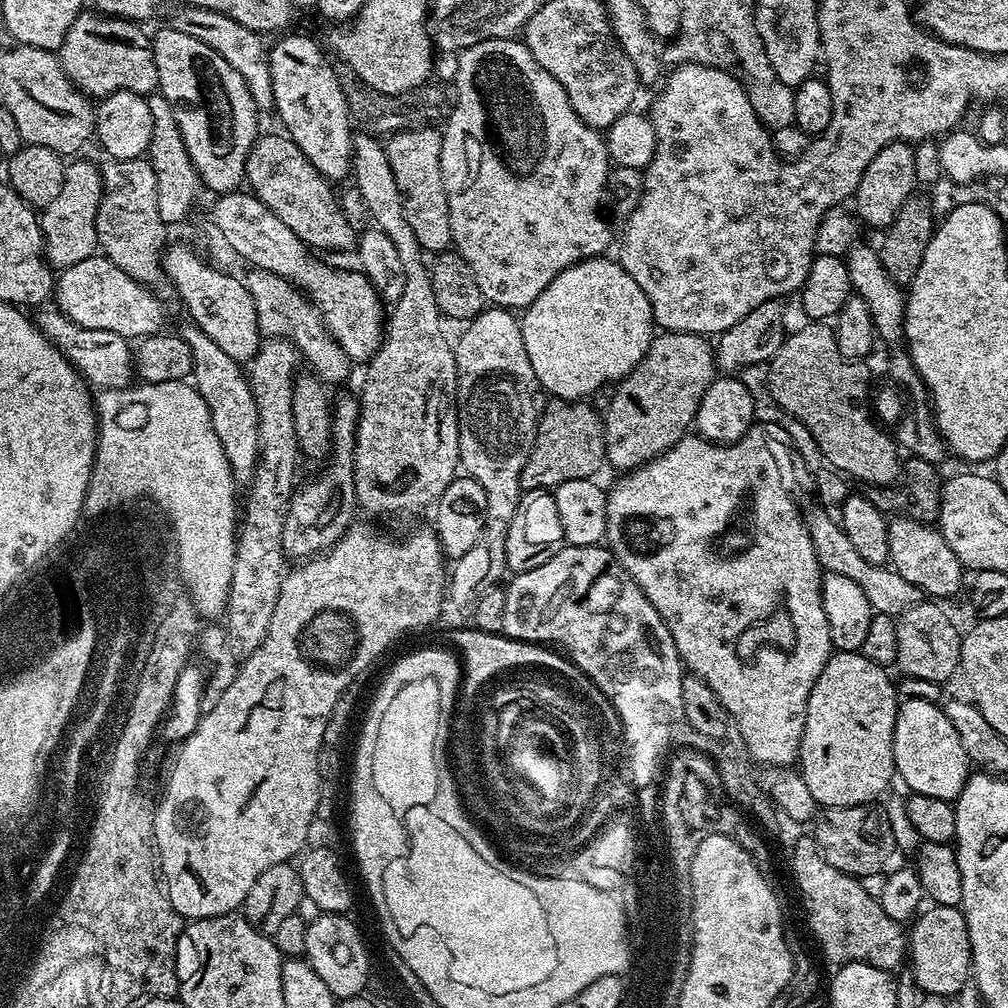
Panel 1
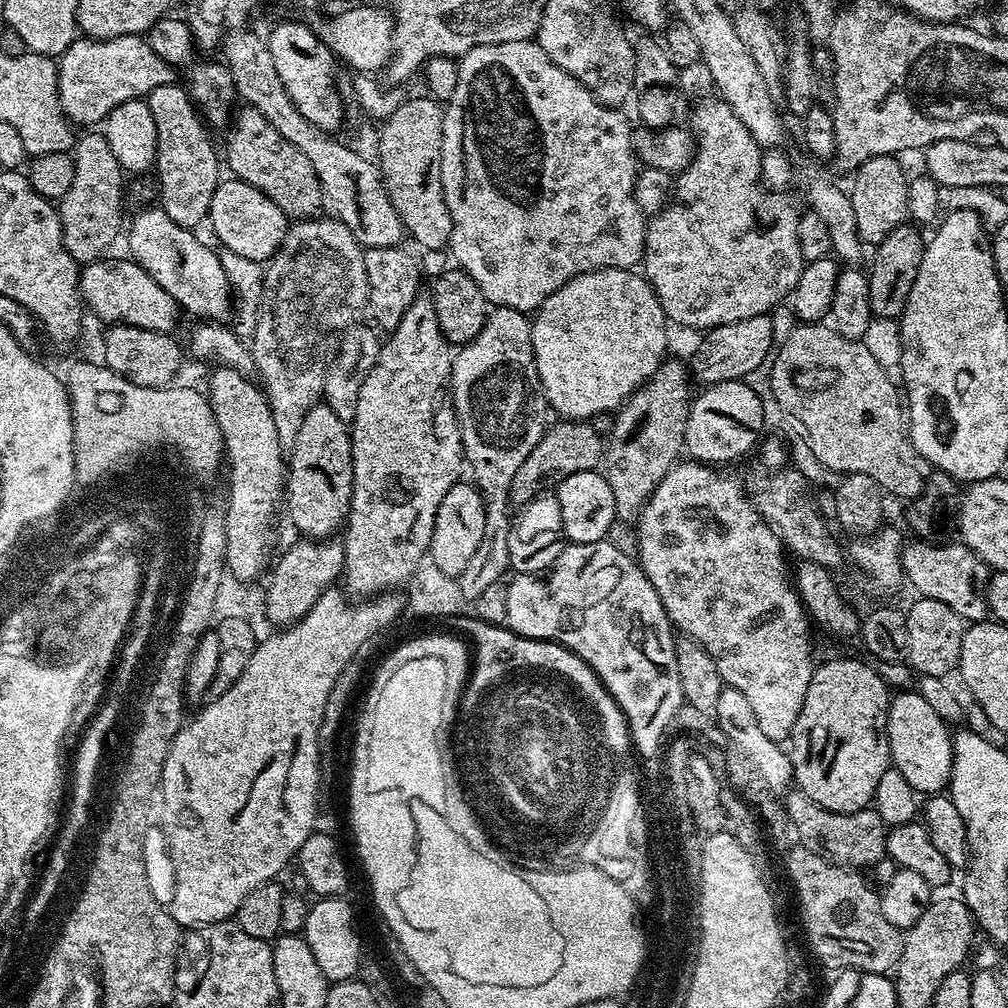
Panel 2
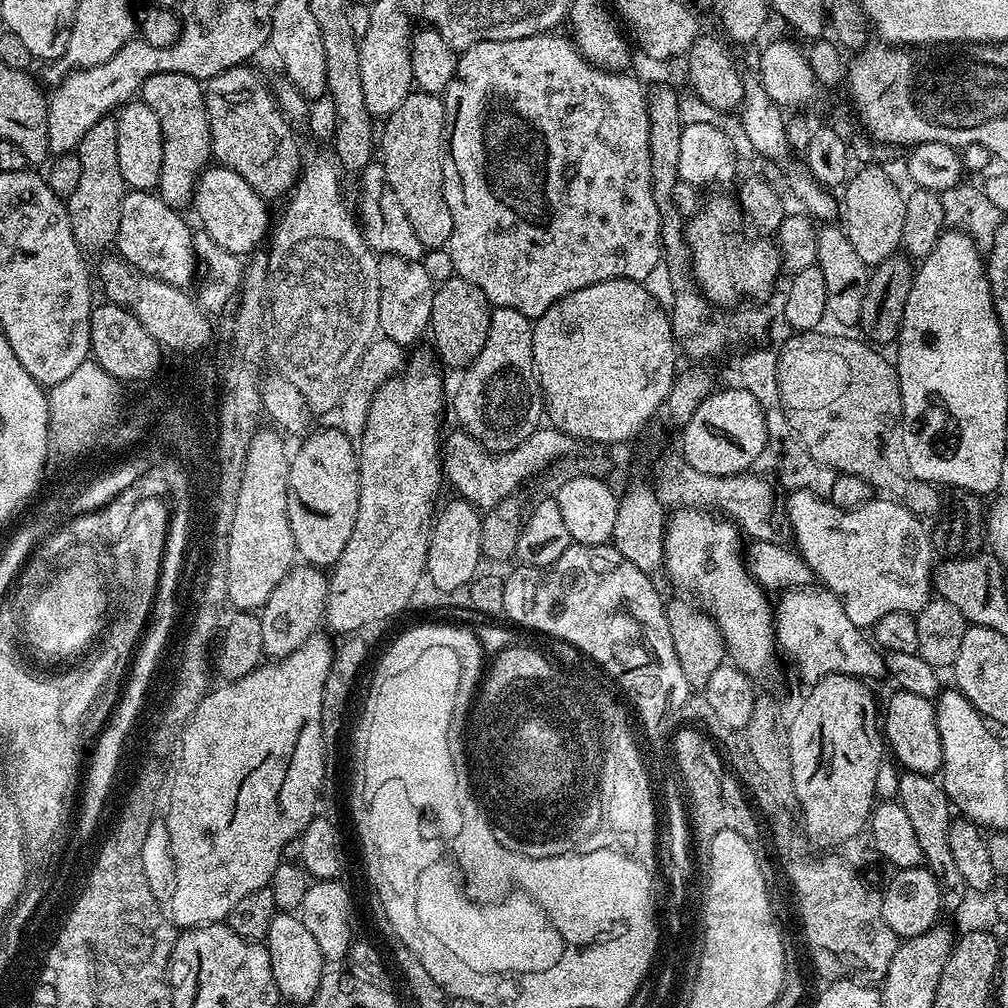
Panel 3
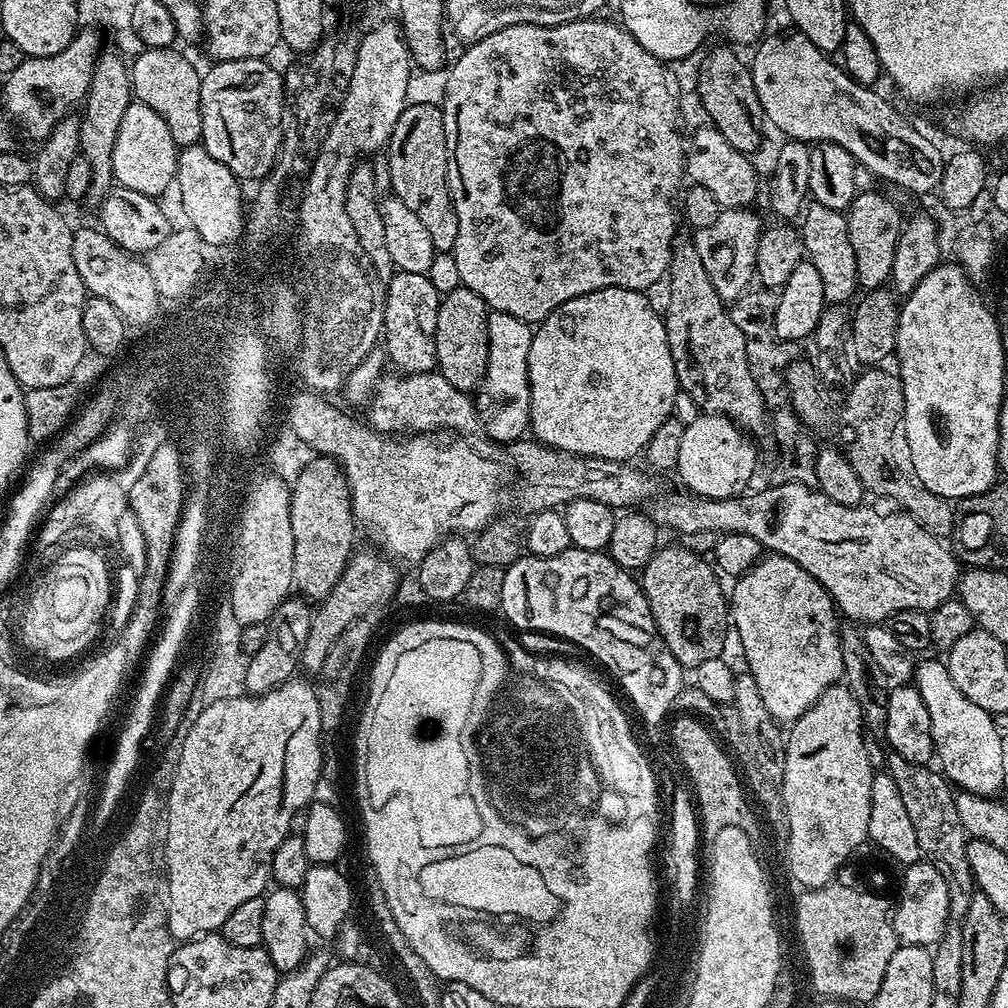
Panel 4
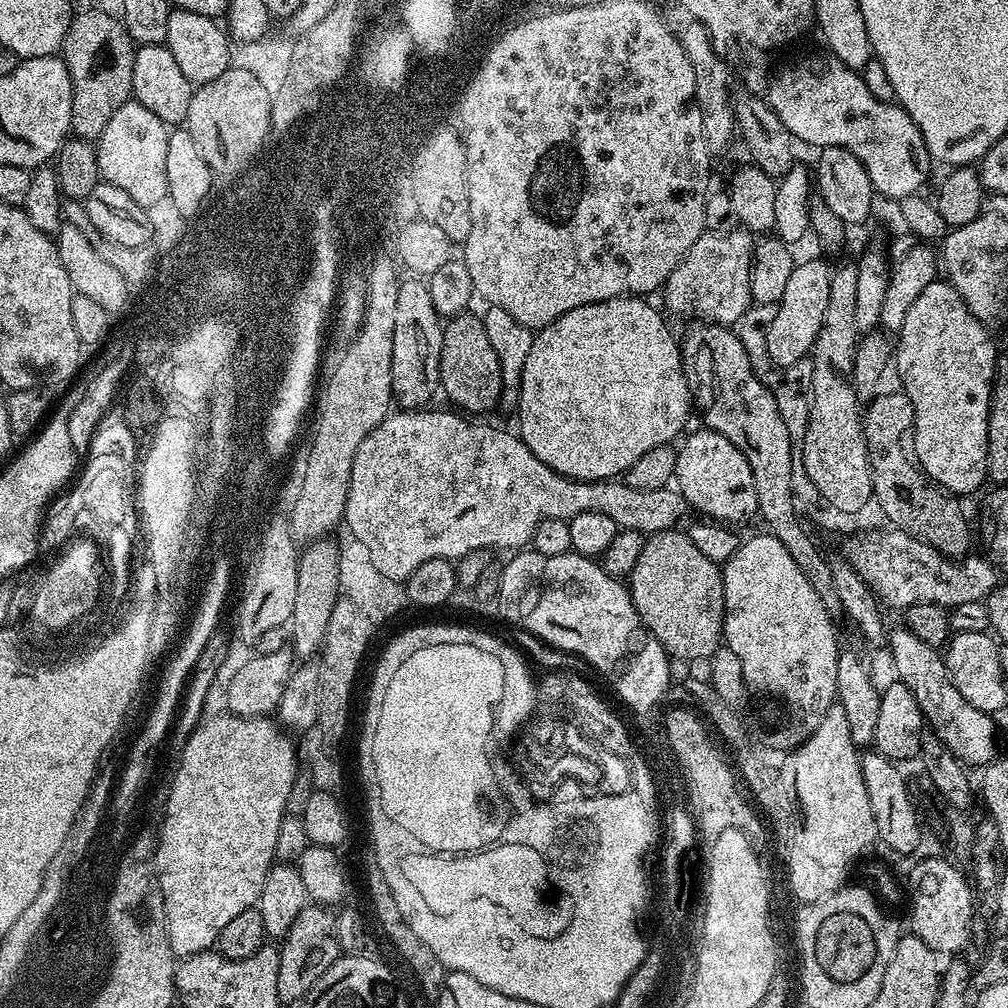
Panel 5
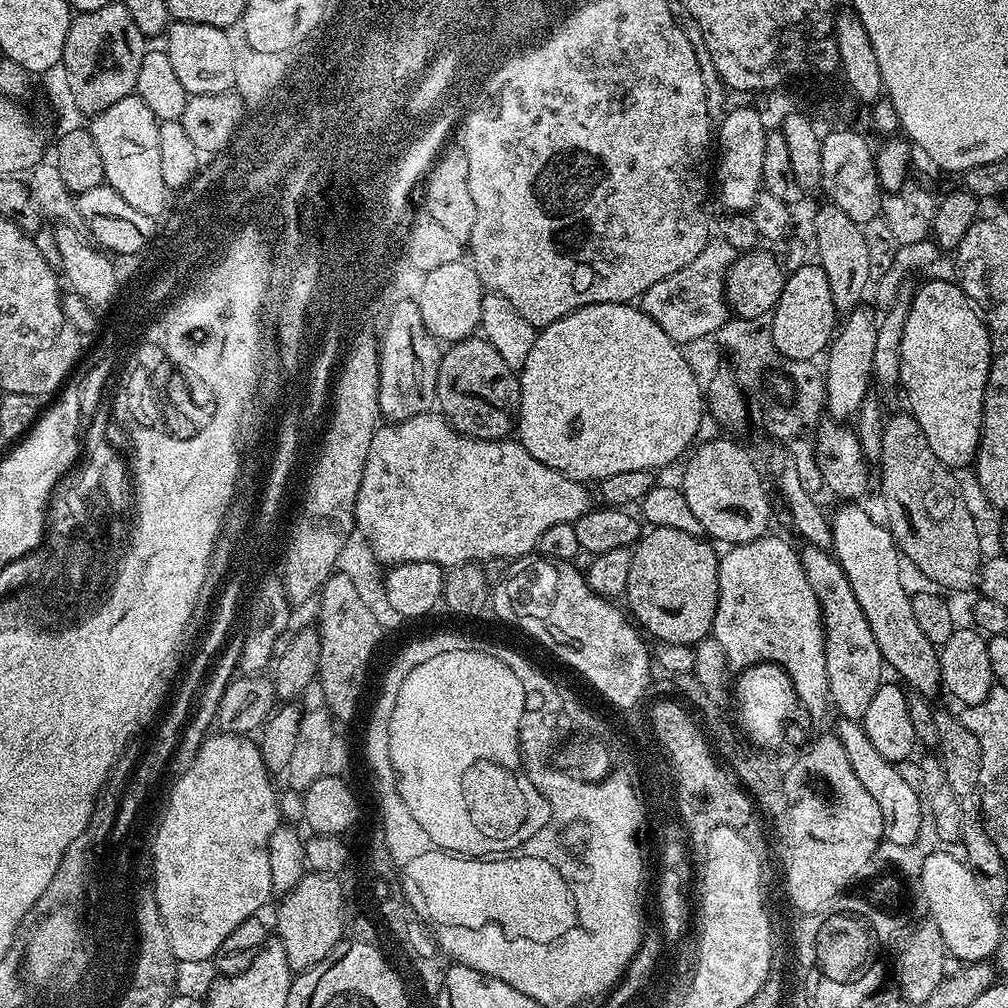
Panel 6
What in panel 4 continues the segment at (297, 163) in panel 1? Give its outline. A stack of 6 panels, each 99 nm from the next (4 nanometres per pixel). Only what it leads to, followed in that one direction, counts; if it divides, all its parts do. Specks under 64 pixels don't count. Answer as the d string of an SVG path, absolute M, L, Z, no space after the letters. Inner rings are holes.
M267 59L221 60L201 75L202 146L237 178L261 179L281 154L283 142L280 89L283 75L268 65Z

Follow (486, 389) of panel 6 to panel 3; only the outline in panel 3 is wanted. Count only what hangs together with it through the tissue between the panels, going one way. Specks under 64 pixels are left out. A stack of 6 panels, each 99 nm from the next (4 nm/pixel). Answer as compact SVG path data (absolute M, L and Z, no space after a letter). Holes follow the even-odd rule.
M451 276L437 287L432 307L432 323L430 325L430 340L436 347L435 355L440 355L439 363L445 369L457 368L463 370L482 354L482 346L486 346L486 334L490 334L490 318L492 308L486 294L474 286L474 282L466 282L460 276Z

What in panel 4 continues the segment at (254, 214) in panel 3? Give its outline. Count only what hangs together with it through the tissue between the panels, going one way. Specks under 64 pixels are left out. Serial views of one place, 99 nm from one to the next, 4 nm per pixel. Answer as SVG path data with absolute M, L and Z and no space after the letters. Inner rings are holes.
M200 144L180 148L176 161L175 187L180 187L180 204L188 224L199 239L216 244L233 244L244 232L246 201L241 181Z

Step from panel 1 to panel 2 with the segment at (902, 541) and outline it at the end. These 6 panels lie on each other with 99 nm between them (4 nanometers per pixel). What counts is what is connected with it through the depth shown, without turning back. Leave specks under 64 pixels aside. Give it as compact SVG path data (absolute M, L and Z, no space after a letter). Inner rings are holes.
M916 538L905 543L900 561L904 567L904 579L925 600L942 602L954 610L965 622L979 622L989 615L986 602L986 586L990 569L963 542L929 542Z

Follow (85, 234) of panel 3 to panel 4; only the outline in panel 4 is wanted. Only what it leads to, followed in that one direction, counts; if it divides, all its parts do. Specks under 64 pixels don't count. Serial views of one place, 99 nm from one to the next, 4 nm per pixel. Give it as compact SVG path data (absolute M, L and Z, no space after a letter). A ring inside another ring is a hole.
M101 51L96 58L94 74L88 87L88 95L82 101L84 113L79 113L80 122L80 155L90 162L90 190L87 203L98 206L105 196L112 191L114 181L114 142L118 139L118 126L122 126L122 118L126 115L126 106L134 103L132 94L132 78L129 65L116 52Z

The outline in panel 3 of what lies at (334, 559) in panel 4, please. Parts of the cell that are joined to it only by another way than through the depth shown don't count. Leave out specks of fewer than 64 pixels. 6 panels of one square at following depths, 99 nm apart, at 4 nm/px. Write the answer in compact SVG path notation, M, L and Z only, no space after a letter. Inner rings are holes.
M336 426L320 428L317 432L309 431L300 442L300 449L296 453L294 451L291 453L288 462L286 506L290 518L290 534L294 538L297 557L305 565L324 570L335 565L342 550L346 550L346 542L350 542L350 534L354 534L354 526L358 518L358 498L360 497L360 457L353 437L340 431Z

